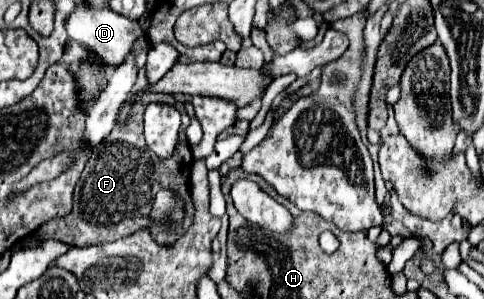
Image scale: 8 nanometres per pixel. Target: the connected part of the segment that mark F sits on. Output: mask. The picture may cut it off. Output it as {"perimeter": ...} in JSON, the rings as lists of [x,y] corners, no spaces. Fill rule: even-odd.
{"perimeter":[[[144,92],[142,96],[134,98],[134,104],[130,108],[126,124],[116,124],[116,128],[102,140],[102,144],[92,148],[92,154],[86,162],[86,168],[76,184],[74,190],[74,208],[64,218],[54,218],[38,232],[32,234],[32,238],[38,240],[60,240],[70,246],[84,246],[84,244],[98,244],[98,242],[114,242],[118,238],[126,238],[132,232],[138,232],[142,228],[154,226],[150,220],[154,196],[162,188],[170,188],[184,202],[192,202],[190,190],[188,190],[188,178],[192,168],[192,152],[186,146],[186,158],[174,156],[170,162],[160,160],[150,152],[150,148],[144,142],[142,134],[142,114],[146,104],[152,100],[158,100],[158,94]]]}

